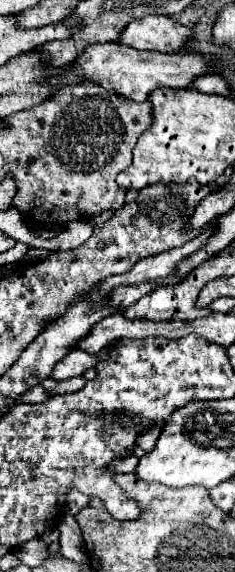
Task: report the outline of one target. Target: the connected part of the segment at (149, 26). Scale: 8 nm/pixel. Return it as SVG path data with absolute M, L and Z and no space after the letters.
M145 17L139 21L131 21L123 33L119 33L121 45L129 45L135 49L175 53L181 49L185 39L191 37L191 29L183 27L169 17Z

